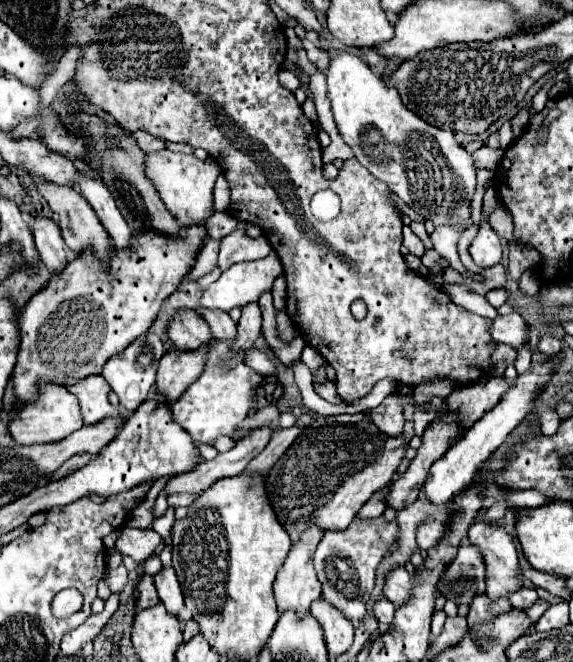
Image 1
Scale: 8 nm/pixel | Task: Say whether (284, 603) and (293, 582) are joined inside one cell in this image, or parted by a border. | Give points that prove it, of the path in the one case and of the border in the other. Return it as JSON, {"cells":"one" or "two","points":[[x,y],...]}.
{"cells":"one","points":[[293,593]]}

